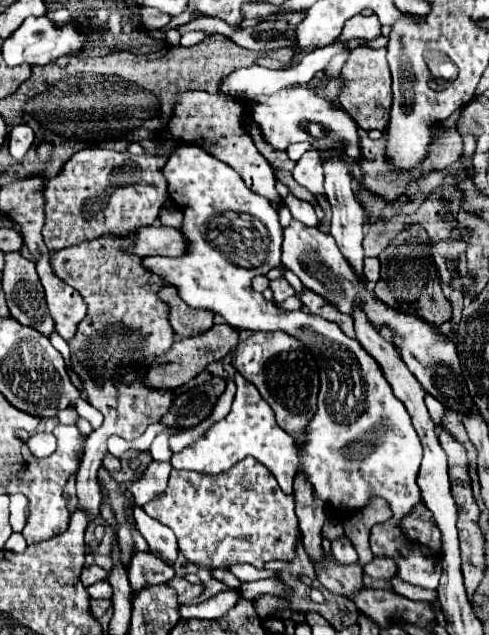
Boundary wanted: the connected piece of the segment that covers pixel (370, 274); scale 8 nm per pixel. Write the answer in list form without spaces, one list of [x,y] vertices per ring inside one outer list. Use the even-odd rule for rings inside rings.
[[[364,258],[364,276],[370,284],[376,284],[380,278],[380,260],[378,258]]]

